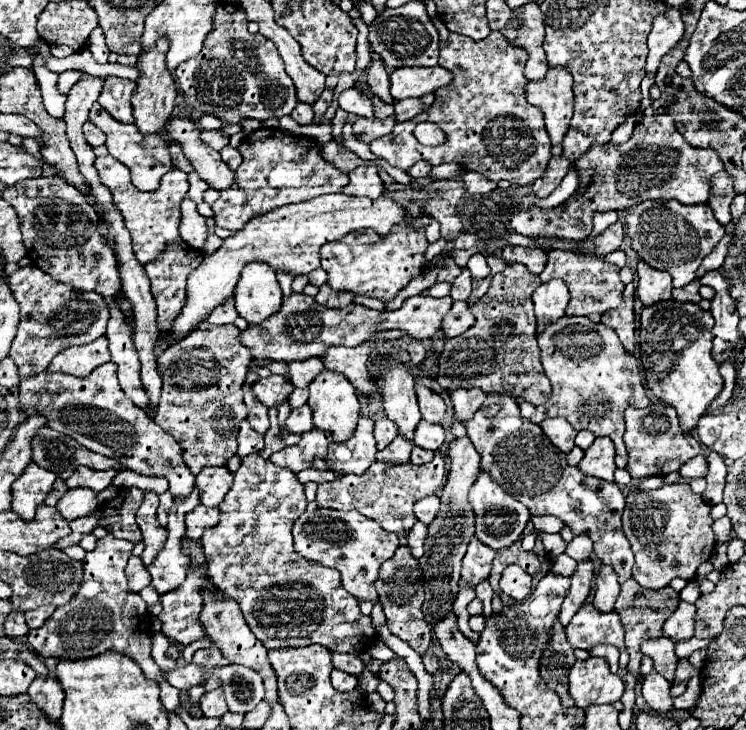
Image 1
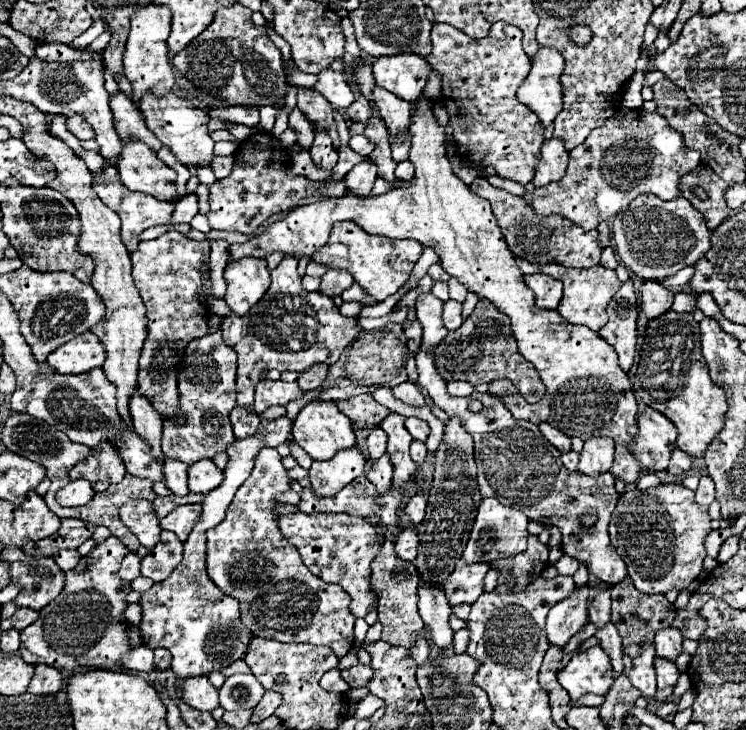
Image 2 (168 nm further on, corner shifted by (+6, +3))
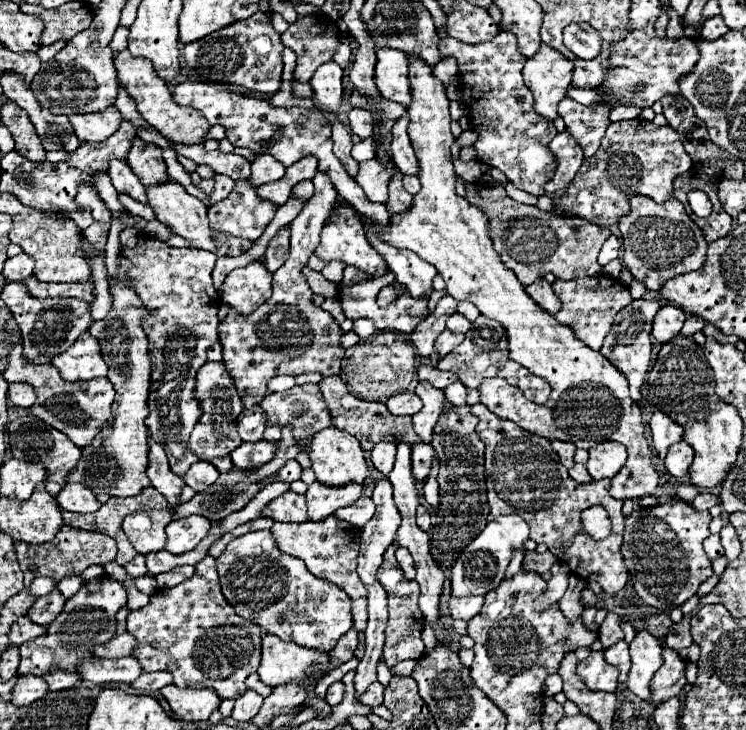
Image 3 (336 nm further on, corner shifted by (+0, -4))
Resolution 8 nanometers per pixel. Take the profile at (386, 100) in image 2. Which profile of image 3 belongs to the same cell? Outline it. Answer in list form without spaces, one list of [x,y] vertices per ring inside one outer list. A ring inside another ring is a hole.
[[[407,113],[401,115],[391,129],[391,157],[403,175],[417,175],[419,165],[411,147],[411,139],[407,135]]]

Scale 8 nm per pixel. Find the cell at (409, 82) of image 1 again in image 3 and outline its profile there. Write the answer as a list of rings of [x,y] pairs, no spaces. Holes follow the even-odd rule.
[[[377,49],[377,67],[375,83],[379,93],[397,101],[405,107],[411,105],[411,83],[409,83],[409,59],[403,51],[395,49]]]

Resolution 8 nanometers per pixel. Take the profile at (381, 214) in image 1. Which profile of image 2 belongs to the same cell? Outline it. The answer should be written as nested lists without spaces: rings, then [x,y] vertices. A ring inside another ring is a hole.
[[[425,94],[415,102],[409,134],[409,160],[415,164],[415,176],[409,186],[391,188],[387,194],[373,198],[341,196],[299,206],[291,210],[285,220],[271,224],[261,236],[255,236],[245,244],[231,244],[231,260],[245,256],[265,258],[271,252],[293,254],[299,258],[311,256],[325,246],[333,224],[339,220],[357,222],[367,234],[399,240],[411,238],[427,248],[433,248],[443,270],[451,278],[459,280],[479,298],[487,298],[499,312],[511,318],[511,330],[517,340],[519,354],[537,368],[543,384],[547,386],[545,396],[537,404],[526,402],[508,379],[492,381],[487,394],[499,398],[519,420],[529,420],[533,424],[547,422],[567,436],[577,436],[581,440],[589,440],[591,436],[613,438],[615,462],[609,472],[625,484],[635,484],[643,468],[629,452],[627,444],[637,434],[637,400],[627,374],[617,364],[617,352],[613,352],[613,348],[609,348],[597,332],[569,324],[557,310],[537,308],[535,294],[525,286],[523,274],[505,244],[489,202],[473,194],[471,188],[453,174],[451,162],[445,154],[445,128],[437,122],[431,110],[431,100]]]

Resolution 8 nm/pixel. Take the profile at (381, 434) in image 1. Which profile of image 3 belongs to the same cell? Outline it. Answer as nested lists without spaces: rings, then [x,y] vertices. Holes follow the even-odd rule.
[[[389,441],[377,443],[371,449],[371,461],[373,461],[375,469],[379,469],[387,477],[393,467],[393,461],[395,461],[395,443],[389,443]]]

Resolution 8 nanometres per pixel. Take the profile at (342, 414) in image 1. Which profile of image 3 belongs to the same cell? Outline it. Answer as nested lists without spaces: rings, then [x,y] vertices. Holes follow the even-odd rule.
[[[333,425],[315,433],[311,439],[311,469],[317,475],[317,481],[327,483],[327,485],[345,485],[349,481],[357,481],[363,483],[367,477],[367,463],[365,463],[365,455],[363,449],[359,447],[359,441],[349,435],[343,429],[335,429]]]

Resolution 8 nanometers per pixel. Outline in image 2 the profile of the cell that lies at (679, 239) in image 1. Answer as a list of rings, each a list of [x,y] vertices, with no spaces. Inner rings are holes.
[[[641,194],[613,220],[615,250],[621,262],[641,280],[663,280],[685,266],[693,266],[711,248],[709,238],[705,218],[683,196],[661,202],[653,194]]]

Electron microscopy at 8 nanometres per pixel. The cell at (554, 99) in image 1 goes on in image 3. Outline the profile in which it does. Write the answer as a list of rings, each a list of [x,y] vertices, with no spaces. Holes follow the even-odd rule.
[[[545,43],[523,67],[523,79],[535,97],[535,111],[547,121],[559,117],[557,105],[567,95],[571,71],[573,63]]]

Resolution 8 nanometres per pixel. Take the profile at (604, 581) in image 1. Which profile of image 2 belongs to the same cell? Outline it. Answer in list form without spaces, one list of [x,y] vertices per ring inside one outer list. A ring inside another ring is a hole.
[[[601,590],[595,596],[595,600],[591,600],[589,616],[597,628],[603,628],[611,620],[611,594],[609,594],[609,590]]]

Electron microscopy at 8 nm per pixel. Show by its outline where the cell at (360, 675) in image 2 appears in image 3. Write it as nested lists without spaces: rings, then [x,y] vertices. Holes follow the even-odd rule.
[[[375,681],[375,683],[371,683],[371,687],[367,687],[367,691],[359,697],[359,701],[365,703],[365,705],[369,705],[369,707],[381,705],[381,703],[383,703],[383,689],[385,689],[385,687],[383,687],[379,681]]]

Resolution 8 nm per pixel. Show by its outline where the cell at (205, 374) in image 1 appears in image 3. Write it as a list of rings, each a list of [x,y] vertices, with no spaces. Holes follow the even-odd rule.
[[[207,361],[197,371],[195,395],[201,405],[201,419],[195,425],[187,447],[191,447],[191,451],[195,451],[195,455],[203,461],[227,457],[235,447],[241,445],[241,437],[237,433],[235,419],[243,411],[243,403],[241,403],[241,397],[237,395],[233,379],[227,375],[227,369],[223,367],[223,361]]]

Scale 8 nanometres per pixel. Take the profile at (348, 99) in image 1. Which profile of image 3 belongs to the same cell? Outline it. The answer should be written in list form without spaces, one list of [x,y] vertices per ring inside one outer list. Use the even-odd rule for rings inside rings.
[[[329,61],[315,71],[309,83],[313,87],[313,101],[317,103],[317,107],[327,111],[339,111],[343,101],[341,79],[343,79],[343,69],[335,61]]]

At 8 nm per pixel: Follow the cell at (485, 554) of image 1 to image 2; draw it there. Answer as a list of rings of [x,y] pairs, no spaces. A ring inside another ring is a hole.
[[[457,562],[455,572],[443,582],[447,602],[451,606],[473,604],[483,594],[483,578],[487,572],[487,564],[473,564],[473,568],[465,568],[465,564]]]

